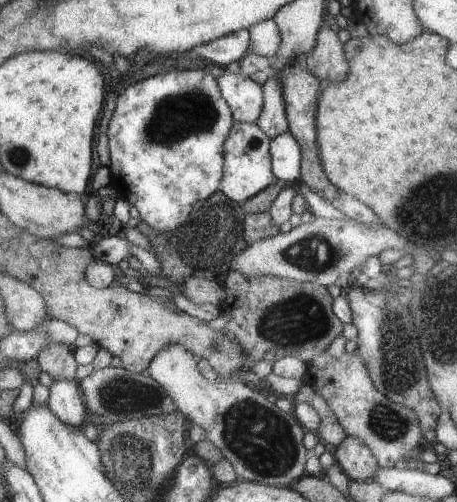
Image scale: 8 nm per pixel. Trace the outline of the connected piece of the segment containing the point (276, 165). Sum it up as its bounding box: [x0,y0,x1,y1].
[272,131,302,184]

